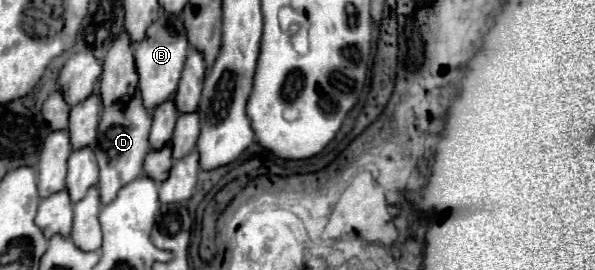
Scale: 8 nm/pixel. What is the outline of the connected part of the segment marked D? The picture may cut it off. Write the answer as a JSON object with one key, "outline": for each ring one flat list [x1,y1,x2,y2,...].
{"outline":[[138,96,132,98,128,104,114,104,110,108,104,108,98,126,98,140,94,146,94,154,100,166,98,190,102,206,112,202,122,186,142,176,142,164,150,150,148,144,150,124,152,124,152,110,146,110]]}

